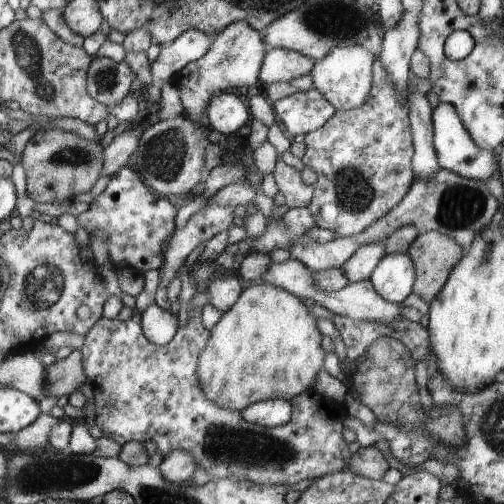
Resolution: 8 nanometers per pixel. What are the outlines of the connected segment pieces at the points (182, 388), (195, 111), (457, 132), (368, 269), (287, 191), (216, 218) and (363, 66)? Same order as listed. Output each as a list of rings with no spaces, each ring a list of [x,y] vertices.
[[[138,310],[126,321],[100,318],[95,326],[85,334],[86,341],[84,342],[84,346],[82,346],[81,355],[84,374],[86,374],[86,378],[91,382],[94,393],[94,421],[96,426],[102,430],[104,437],[112,438],[114,442],[118,442],[121,446],[124,446],[124,444],[130,443],[131,441],[141,442],[142,444],[152,441],[156,444],[156,450],[159,451],[163,458],[166,458],[170,452],[174,452],[174,450],[178,450],[178,448],[180,448],[180,450],[186,450],[186,452],[190,452],[192,458],[196,460],[196,464],[198,464],[196,468],[202,468],[206,474],[209,474],[210,480],[230,480],[230,478],[232,478],[232,480],[249,480],[254,482],[254,484],[259,485],[285,486],[286,488],[289,488],[292,487],[293,484],[302,480],[319,479],[320,476],[332,474],[332,472],[349,470],[348,460],[350,460],[351,456],[350,444],[346,442],[342,434],[342,431],[344,430],[344,418],[348,416],[344,399],[340,399],[340,401],[337,402],[333,398],[328,398],[323,394],[319,394],[308,388],[306,392],[302,392],[302,394],[295,396],[294,400],[291,400],[291,407],[294,409],[291,419],[286,424],[270,428],[249,423],[247,420],[244,420],[240,412],[230,412],[227,408],[220,408],[220,405],[216,404],[215,401],[208,400],[207,393],[205,393],[202,386],[200,386],[198,370],[199,356],[202,354],[204,347],[207,346],[210,334],[209,330],[203,325],[201,313],[196,312],[196,310],[194,310],[194,312],[189,312],[185,326],[178,328],[174,338],[165,345],[155,345],[148,340],[147,335],[143,332],[142,316]]]
[[[239,22],[224,28],[219,35],[213,37],[208,54],[187,64],[172,77],[175,84],[179,85],[184,116],[198,124],[205,124],[208,104],[215,95],[226,91],[245,91],[247,87],[254,86],[258,82],[264,56],[270,49],[264,42],[264,33],[254,30],[251,24]]]
[[[440,102],[432,110],[431,119],[434,150],[441,168],[458,174],[458,176],[472,178],[472,180],[482,180],[482,182],[487,182],[492,176],[500,174],[498,160],[494,158],[494,154],[490,150],[484,150],[475,143],[475,139],[463,124],[462,118],[458,118],[458,110],[455,105]]]
[[[387,226],[387,229],[381,229],[370,244],[360,246],[360,250],[357,250],[348,258],[347,262],[342,264],[340,270],[348,278],[349,283],[360,282],[370,278],[376,265],[385,257],[386,244],[384,244],[384,239],[391,233],[389,229],[391,229],[391,226]]]
[[[284,161],[278,162],[272,173],[279,191],[284,196],[285,209],[309,208],[312,202],[314,187],[304,184],[300,175],[300,171],[286,165]]]
[[[210,204],[206,206],[204,210],[199,210],[188,219],[185,226],[182,228],[175,228],[174,234],[166,240],[164,244],[164,252],[162,252],[162,258],[164,258],[164,264],[158,268],[160,273],[160,283],[158,284],[155,293],[155,303],[164,310],[170,310],[170,300],[166,296],[166,289],[168,284],[172,282],[174,276],[184,265],[186,258],[192,254],[195,248],[198,248],[200,244],[209,241],[213,236],[216,236],[218,232],[222,232],[232,226],[232,220],[234,220],[234,209],[232,206],[216,206],[216,204]]]
[[[356,44],[356,46],[340,46],[333,48],[326,58],[316,60],[312,66],[309,75],[314,80],[314,88],[322,93],[322,96],[335,110],[352,110],[362,106],[370,98],[372,88],[372,64],[375,64],[370,50],[363,44]]]

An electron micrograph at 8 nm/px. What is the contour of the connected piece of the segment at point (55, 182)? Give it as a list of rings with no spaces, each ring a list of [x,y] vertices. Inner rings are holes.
[[[49,129],[38,131],[24,148],[22,165],[26,174],[26,192],[36,202],[62,202],[92,190],[102,176],[102,146],[72,131]]]

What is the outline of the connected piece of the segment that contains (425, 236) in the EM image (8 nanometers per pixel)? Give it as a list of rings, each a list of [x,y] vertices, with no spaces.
[[[440,232],[420,233],[410,244],[407,250],[412,264],[414,264],[415,282],[412,292],[419,295],[425,302],[432,302],[436,295],[446,286],[456,264],[464,258],[466,250],[452,237],[440,234]]]

